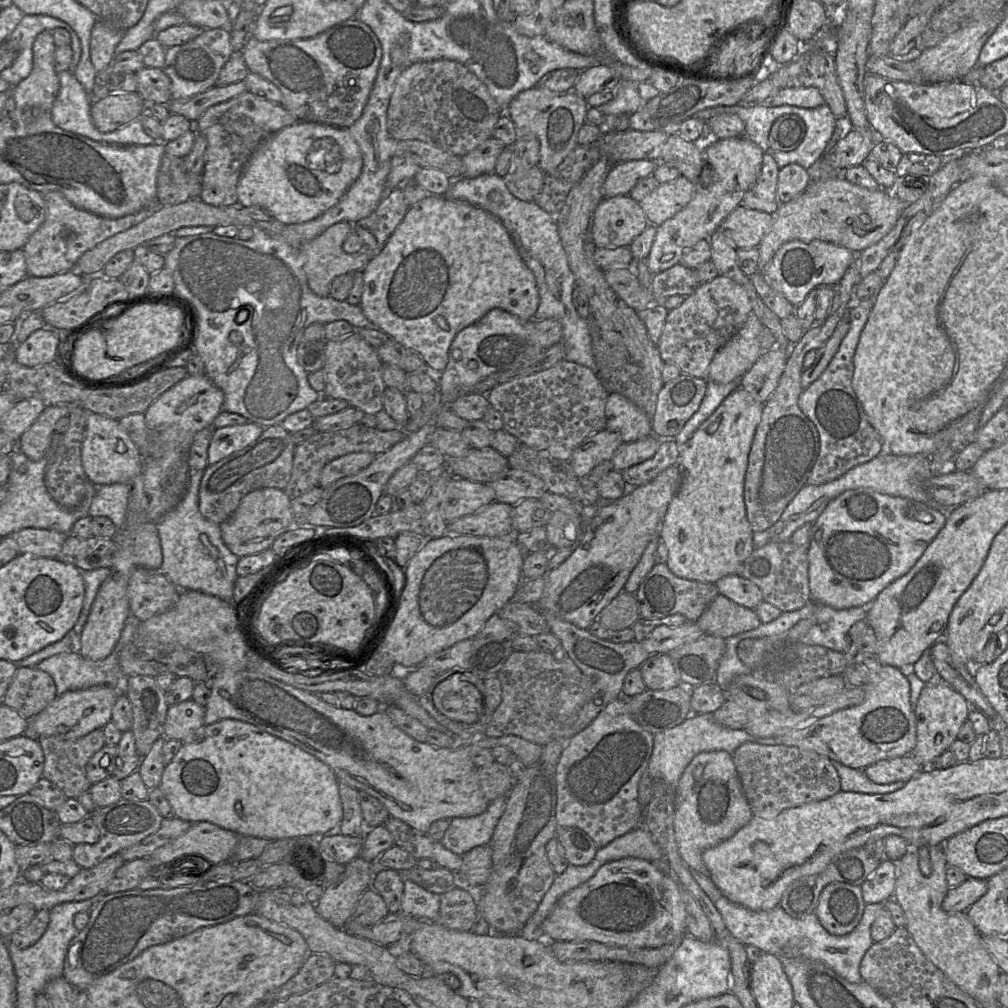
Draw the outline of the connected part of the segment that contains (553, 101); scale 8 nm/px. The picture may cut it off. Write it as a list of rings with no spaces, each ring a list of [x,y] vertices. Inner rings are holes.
[[[533,87],[517,94],[506,108],[505,114],[513,121],[518,137],[533,134],[537,138],[540,144],[538,166],[544,174],[549,174],[578,145],[578,132],[585,123],[588,106],[586,98],[574,90],[554,93]]]

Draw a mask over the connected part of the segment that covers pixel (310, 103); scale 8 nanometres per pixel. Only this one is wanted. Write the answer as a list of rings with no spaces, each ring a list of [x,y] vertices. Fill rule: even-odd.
[[[360,9],[357,11],[357,14],[354,17],[345,20],[312,38],[259,41],[256,38],[250,36],[243,46],[241,53],[249,71],[273,83],[281,91],[283,95],[283,102],[281,105],[291,114],[293,114],[296,117],[297,121],[316,122],[319,124],[331,125],[338,128],[349,128],[362,115],[381,62],[382,47],[378,38],[370,29],[370,27],[358,20],[359,11]]]

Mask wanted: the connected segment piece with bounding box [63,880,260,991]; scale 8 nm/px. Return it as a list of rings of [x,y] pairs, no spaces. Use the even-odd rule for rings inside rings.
[[[215,880],[175,888],[135,888],[105,894],[91,908],[87,925],[69,945],[63,976],[84,991],[95,980],[133,960],[150,946],[255,912],[259,891],[247,881]]]

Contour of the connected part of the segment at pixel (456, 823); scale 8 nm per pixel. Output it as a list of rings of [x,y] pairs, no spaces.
[[[507,796],[496,798],[477,816],[452,818],[440,843],[460,856],[477,846],[488,845],[505,811],[506,800]]]

